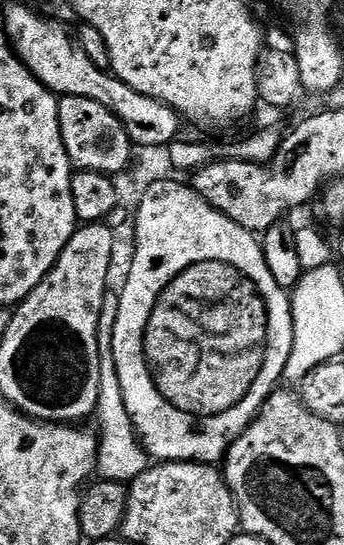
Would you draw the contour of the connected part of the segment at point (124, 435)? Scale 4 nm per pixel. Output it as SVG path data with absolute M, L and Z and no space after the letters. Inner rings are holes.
M107 291L103 298L101 319L98 321L98 351L101 357L100 392L98 394L99 453L96 472L102 480L128 484L133 482L151 465L150 456L135 431L132 418L125 407L124 394L121 393L120 378L117 375L116 362L113 359L113 328L120 308L120 295Z

